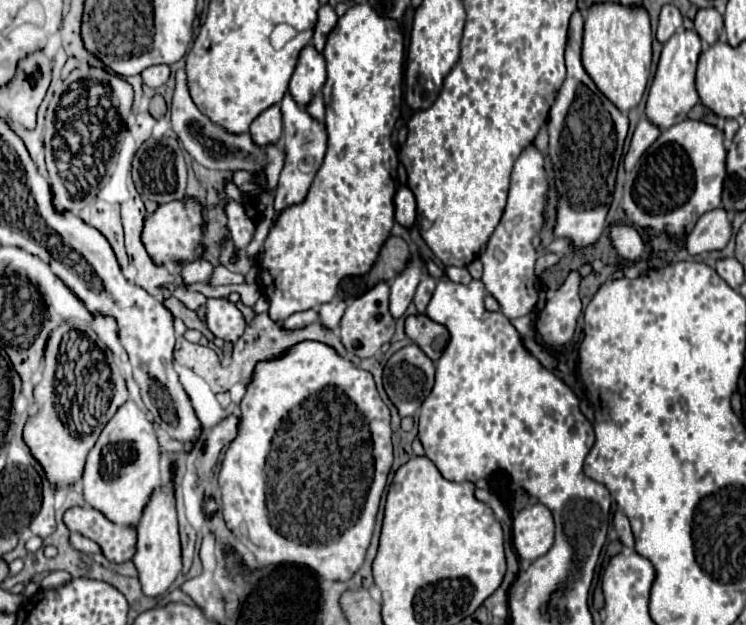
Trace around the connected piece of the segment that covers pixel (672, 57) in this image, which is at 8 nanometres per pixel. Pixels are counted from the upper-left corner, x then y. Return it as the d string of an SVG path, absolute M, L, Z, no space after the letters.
M680 29L676 31L662 47L662 55L658 61L658 69L654 75L654 81L648 91L646 101L646 115L648 119L658 125L660 129L668 129L688 117L688 111L698 103L698 91L696 91L696 65L698 57L702 53L702 41L696 31Z

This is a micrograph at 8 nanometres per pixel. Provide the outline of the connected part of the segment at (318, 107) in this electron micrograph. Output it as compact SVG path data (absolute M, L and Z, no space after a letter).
M318 93L318 95L314 95L314 99L312 99L312 103L310 103L310 107L306 107L306 111L314 117L314 119L318 119L318 121L324 121L325 118L325 103L322 96L322 93Z

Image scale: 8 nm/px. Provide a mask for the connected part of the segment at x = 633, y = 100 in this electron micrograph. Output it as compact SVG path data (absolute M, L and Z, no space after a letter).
M600 3L588 9L584 21L582 63L598 89L622 111L634 109L646 91L650 61L652 61L652 27L644 7L622 7L614 3Z

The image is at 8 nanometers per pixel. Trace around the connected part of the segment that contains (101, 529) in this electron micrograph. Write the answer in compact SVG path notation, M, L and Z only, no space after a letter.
M72 507L64 515L70 531L78 531L102 547L102 553L112 563L122 563L134 557L136 529L118 527L110 523L100 511L92 507Z

